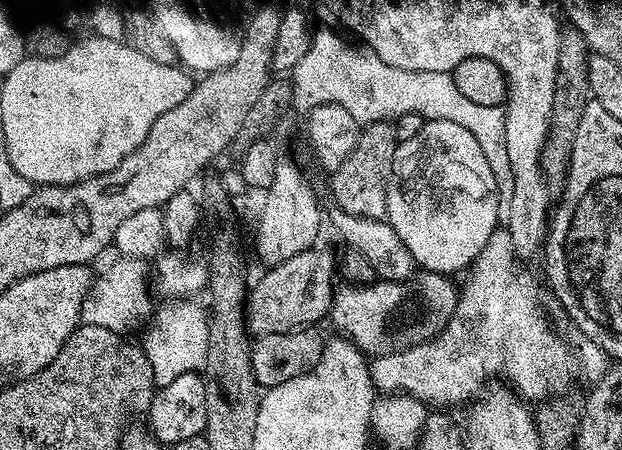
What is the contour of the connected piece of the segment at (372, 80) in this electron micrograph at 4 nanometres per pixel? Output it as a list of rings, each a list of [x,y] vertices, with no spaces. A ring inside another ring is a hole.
[[[315,32],[311,37],[311,44],[307,52],[300,58],[293,69],[294,107],[310,110],[322,104],[336,104],[345,106],[349,114],[358,120],[360,125],[366,126],[376,122],[393,122],[401,114],[416,112],[421,114],[424,121],[444,120],[457,122],[457,126],[465,126],[473,138],[477,138],[477,146],[485,154],[485,162],[489,162],[489,170],[493,170],[493,178],[497,182],[499,191],[499,207],[506,210],[513,191],[513,174],[511,173],[509,150],[505,150],[505,118],[508,113],[500,106],[481,106],[469,98],[463,97],[461,90],[457,90],[457,82],[453,82],[450,72],[414,72],[401,70],[397,66],[389,66],[389,62],[382,60],[377,53],[370,50],[358,52],[355,48],[343,44],[339,36],[331,32]]]

